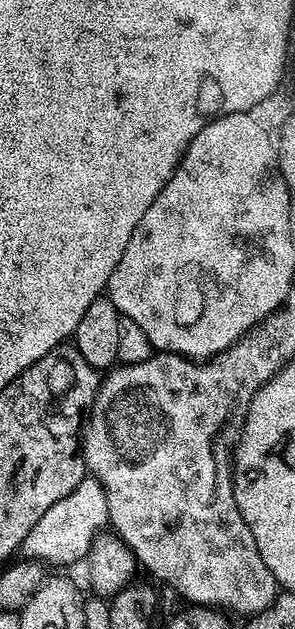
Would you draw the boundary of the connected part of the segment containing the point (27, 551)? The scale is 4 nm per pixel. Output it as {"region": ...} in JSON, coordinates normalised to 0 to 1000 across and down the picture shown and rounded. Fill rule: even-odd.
{"region":[[[292,755],[278,766],[251,774],[251,781],[183,800],[156,817],[115,831],[88,857],[78,860],[68,879],[85,890],[129,892],[166,898],[237,898],[271,893],[308,878],[325,854],[369,833],[369,806],[356,777],[336,763]]]}

